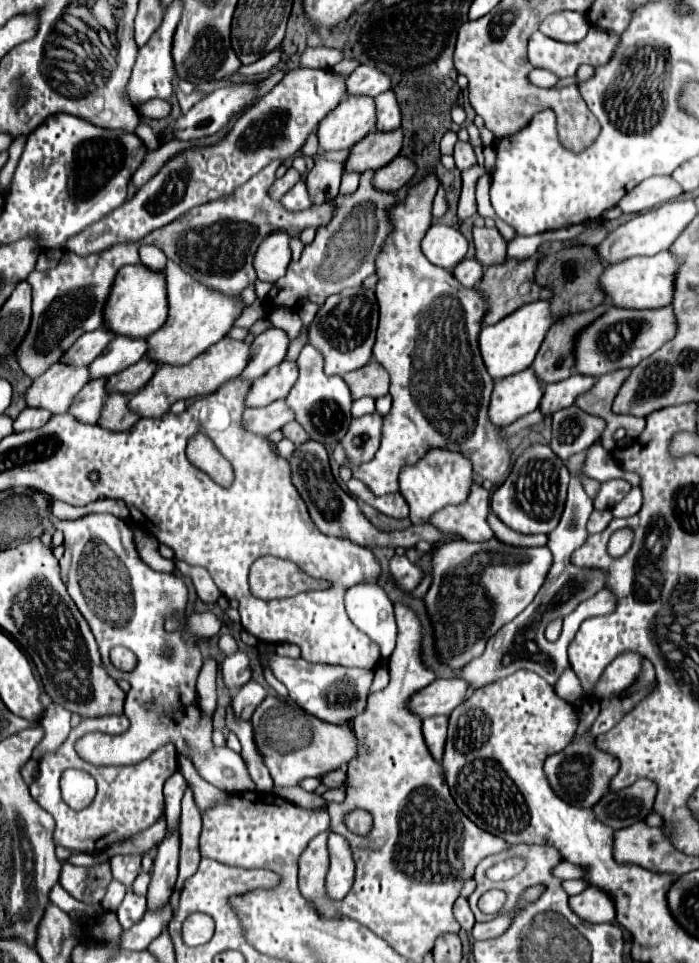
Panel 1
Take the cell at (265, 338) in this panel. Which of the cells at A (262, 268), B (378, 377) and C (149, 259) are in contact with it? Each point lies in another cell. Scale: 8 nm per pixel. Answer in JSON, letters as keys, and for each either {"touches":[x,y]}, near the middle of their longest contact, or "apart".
{"A":"apart","B":"apart","C":"apart"}

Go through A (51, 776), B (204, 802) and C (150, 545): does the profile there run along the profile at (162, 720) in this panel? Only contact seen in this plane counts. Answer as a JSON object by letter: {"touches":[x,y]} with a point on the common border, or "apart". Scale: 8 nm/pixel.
{"A":{"touches":[99,732]},"B":{"touches":[201,776]},"C":{"touches":[144,560]}}

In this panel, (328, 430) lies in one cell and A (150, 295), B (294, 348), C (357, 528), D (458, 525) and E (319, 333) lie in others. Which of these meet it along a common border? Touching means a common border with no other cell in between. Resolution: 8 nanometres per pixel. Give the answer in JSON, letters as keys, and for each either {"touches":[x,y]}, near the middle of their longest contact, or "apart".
{"A":"apart","B":{"touches":[300,350]},"C":{"touches":[319,442]},"D":"apart","E":{"touches":[323,361]}}

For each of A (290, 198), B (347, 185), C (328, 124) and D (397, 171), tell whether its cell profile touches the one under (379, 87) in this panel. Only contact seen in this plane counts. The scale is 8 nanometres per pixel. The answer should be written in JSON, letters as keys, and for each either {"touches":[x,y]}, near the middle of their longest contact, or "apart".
{"A":"apart","B":"apart","C":{"touches":[360,95]},"D":"apart"}

